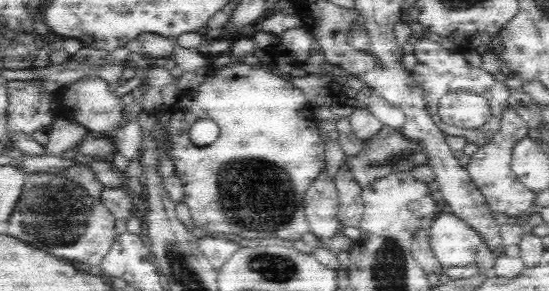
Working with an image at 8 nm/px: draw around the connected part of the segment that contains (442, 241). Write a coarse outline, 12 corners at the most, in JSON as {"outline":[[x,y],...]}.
{"outline":[[441,209],[429,233],[443,271],[475,265],[483,241]]}

